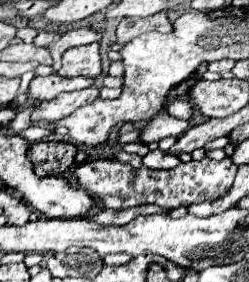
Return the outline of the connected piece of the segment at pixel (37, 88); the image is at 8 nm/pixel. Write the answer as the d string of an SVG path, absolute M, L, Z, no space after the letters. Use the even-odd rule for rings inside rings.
M51 73L47 77L33 77L31 87L29 87L29 97L37 101L45 99L55 99L63 91L77 91L95 85L93 77L61 77L57 73Z

